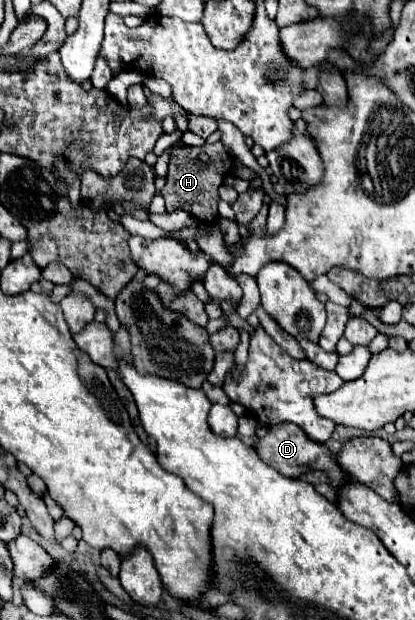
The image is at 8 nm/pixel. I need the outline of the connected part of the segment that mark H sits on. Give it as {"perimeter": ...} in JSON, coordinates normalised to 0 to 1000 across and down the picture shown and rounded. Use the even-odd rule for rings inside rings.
{"perimeter":[[[533,231],[518,234],[489,234],[489,237],[412,237],[412,256],[407,256],[407,276],[402,276],[402,292],[398,302],[388,308],[402,340],[417,337],[446,337],[451,344],[460,344],[475,356],[484,360],[513,360],[523,353],[523,327],[528,327],[528,315],[523,305],[537,295],[537,285],[547,276],[561,273],[561,260],[557,253],[542,247]],[[480,247],[499,247],[504,250],[504,263],[489,263],[480,256]]]}

